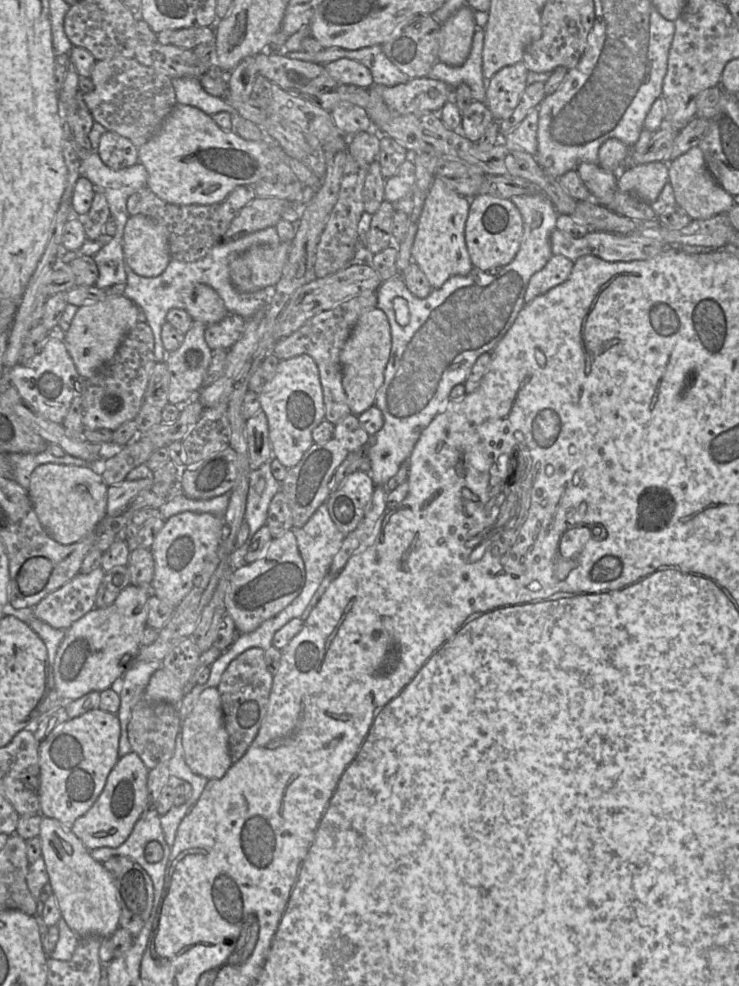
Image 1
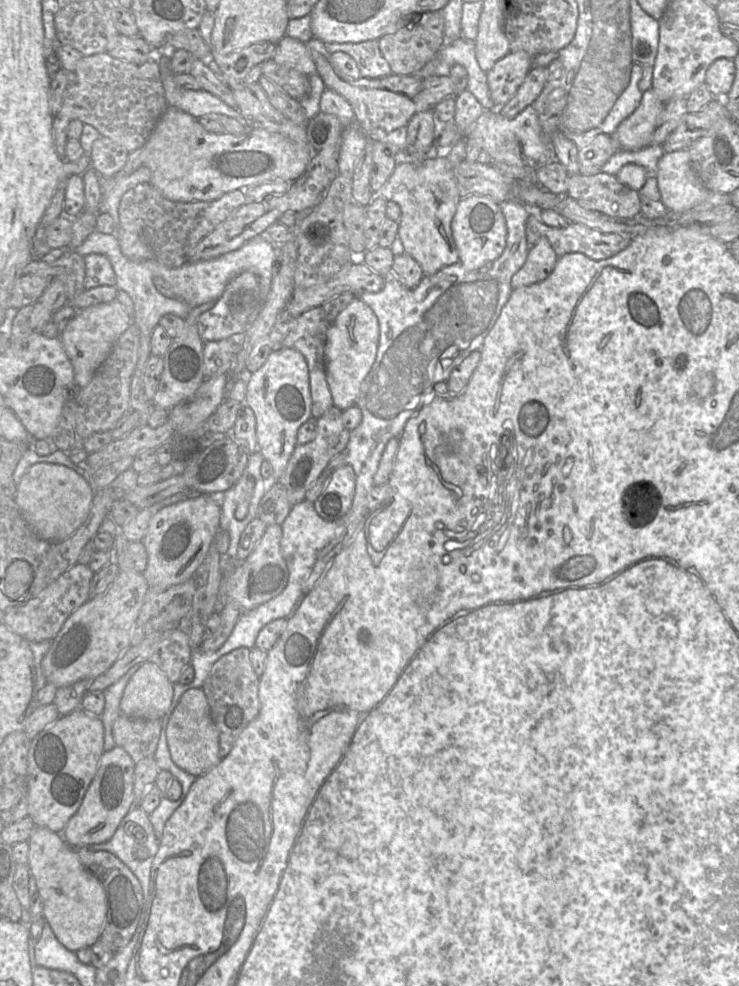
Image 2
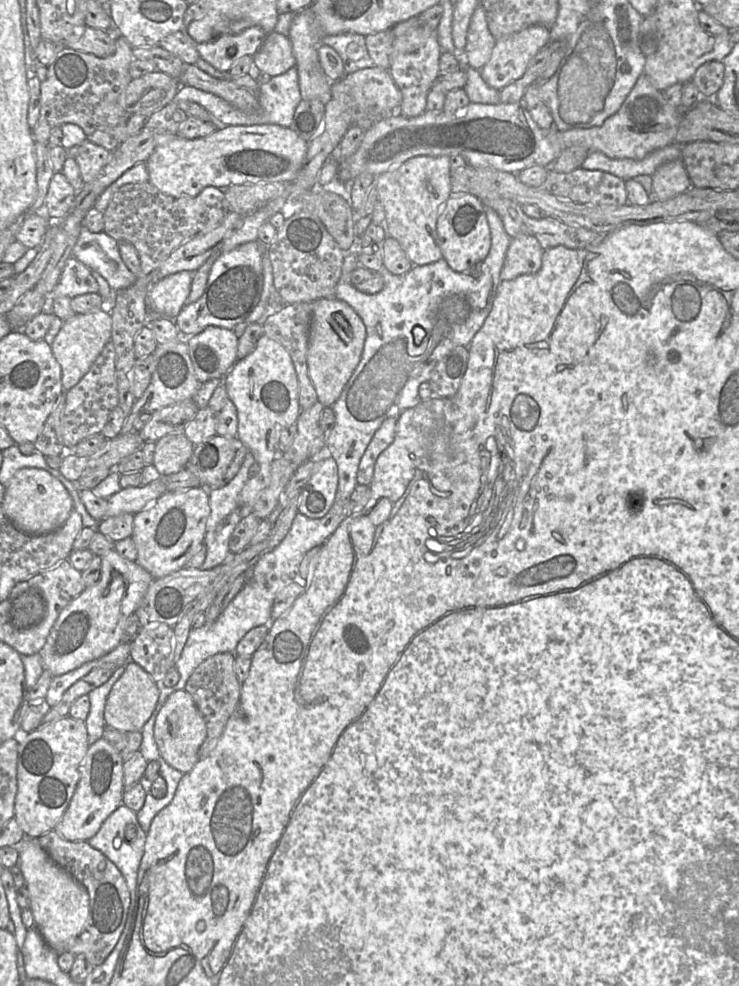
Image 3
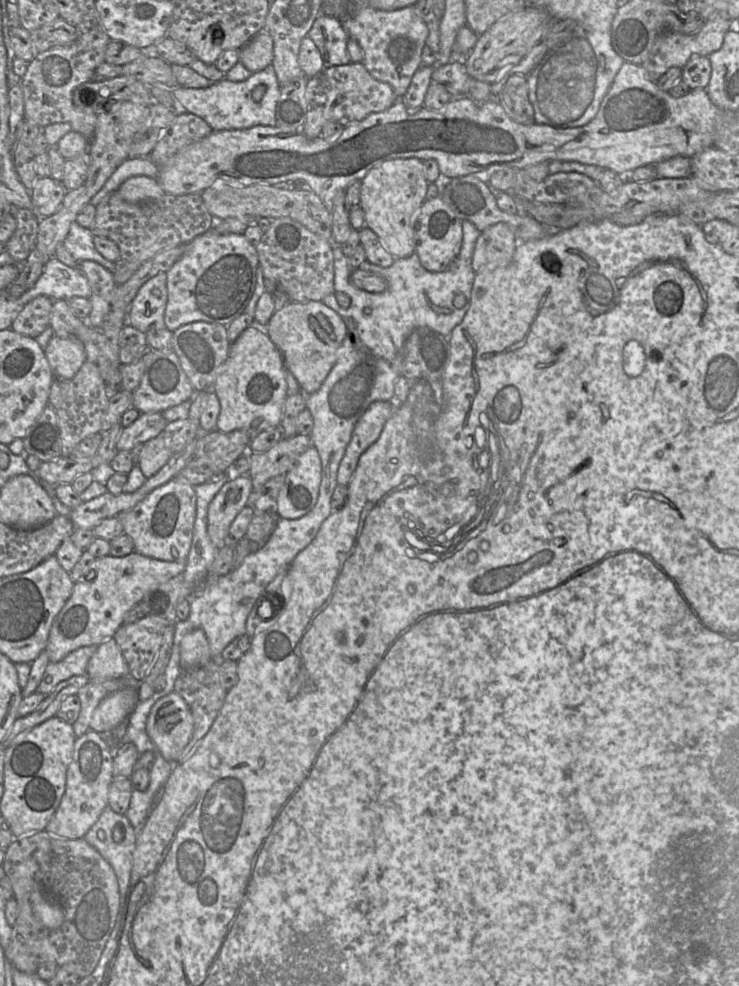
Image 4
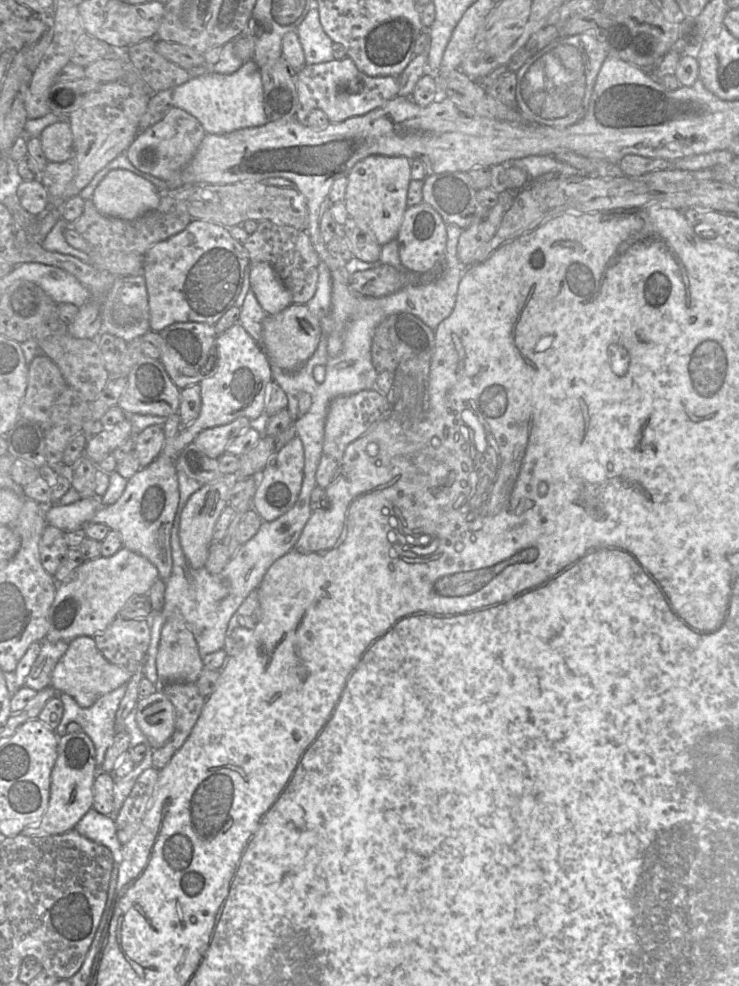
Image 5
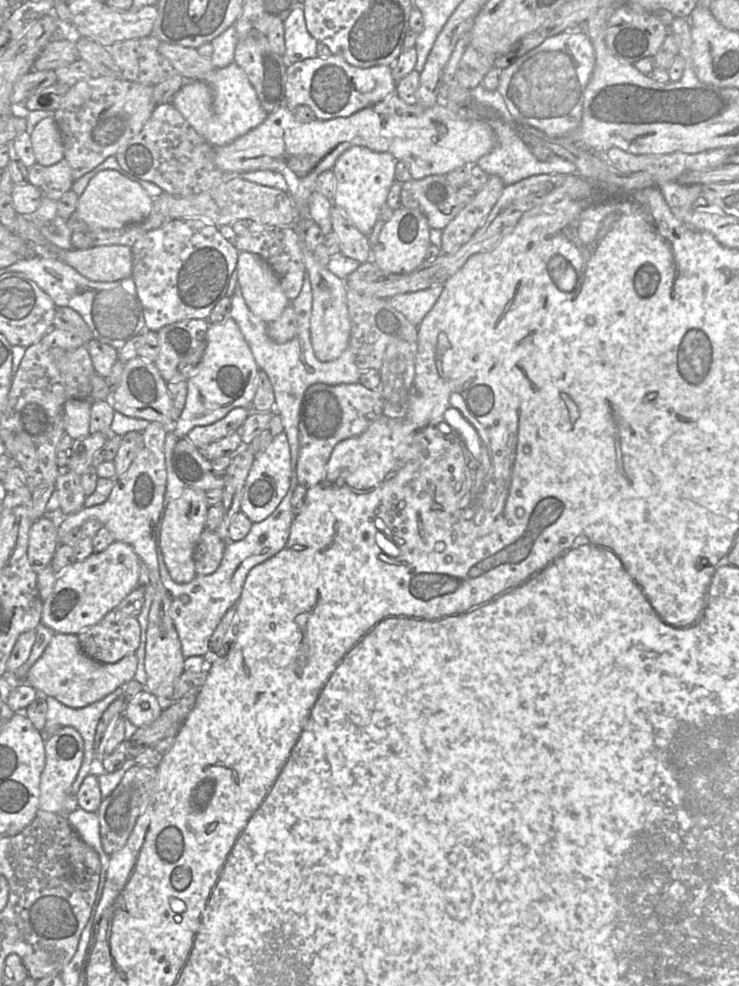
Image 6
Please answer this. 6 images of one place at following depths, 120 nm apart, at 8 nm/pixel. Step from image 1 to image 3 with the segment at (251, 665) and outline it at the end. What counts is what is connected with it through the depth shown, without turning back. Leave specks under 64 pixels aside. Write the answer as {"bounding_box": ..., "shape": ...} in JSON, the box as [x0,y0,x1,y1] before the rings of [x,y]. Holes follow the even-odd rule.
{"bounding_box":[184,652,241,738],"shape":[[[225,652],[207,658],[189,676],[184,690],[188,692],[202,714],[207,728],[207,738],[219,738],[228,719],[237,710],[241,685],[234,670],[236,654]]]}

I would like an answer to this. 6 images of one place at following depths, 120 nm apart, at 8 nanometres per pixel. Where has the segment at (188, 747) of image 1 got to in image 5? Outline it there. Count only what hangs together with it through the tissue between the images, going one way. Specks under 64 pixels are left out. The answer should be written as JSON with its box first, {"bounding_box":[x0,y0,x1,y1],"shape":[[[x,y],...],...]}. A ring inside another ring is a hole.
{"bounding_box":[136,691,176,749],"shape":[[[162,691],[138,700],[136,721],[152,749],[164,746],[175,730],[176,713],[173,704]]]}

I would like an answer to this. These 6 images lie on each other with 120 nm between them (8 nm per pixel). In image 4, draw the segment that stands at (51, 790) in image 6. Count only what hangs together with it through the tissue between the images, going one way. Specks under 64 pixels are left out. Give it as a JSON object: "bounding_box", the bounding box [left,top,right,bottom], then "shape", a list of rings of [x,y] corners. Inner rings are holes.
{"bounding_box":[45,730,114,839],"shape":[[[89,730],[76,737],[72,761],[67,768],[65,792],[45,828],[48,833],[63,839],[84,838],[108,806],[109,787],[114,778],[113,756],[113,748],[100,733]]]}

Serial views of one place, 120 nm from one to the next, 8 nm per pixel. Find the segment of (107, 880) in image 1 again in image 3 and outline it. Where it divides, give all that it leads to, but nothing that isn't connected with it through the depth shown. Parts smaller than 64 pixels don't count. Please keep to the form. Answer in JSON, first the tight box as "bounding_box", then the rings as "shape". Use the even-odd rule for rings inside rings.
{"bounding_box":[18,838,89,954],"shape":[[[26,838],[18,850],[18,865],[30,894],[30,910],[36,929],[54,951],[64,954],[88,924],[89,895],[83,886],[50,858],[37,839]]]}

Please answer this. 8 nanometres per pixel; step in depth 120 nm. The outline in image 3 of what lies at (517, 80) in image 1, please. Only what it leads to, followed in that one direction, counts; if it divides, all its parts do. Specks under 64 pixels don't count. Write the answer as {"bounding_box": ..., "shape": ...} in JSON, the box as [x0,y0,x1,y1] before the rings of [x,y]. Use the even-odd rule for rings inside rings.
{"bounding_box":[480,25,551,91],"shape":[[[543,25],[496,39],[489,61],[480,70],[483,80],[500,91],[521,78],[531,59],[551,41],[549,29]]]}

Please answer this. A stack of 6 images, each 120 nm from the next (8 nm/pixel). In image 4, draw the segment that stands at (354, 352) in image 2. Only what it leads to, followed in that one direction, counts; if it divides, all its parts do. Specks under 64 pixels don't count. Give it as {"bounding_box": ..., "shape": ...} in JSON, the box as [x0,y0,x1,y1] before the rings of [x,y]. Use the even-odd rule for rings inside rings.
{"bounding_box":[265,301,347,394],"shape":[[[322,301],[290,302],[277,308],[265,331],[280,351],[286,371],[295,377],[304,394],[312,394],[321,387],[347,333],[342,318]]]}

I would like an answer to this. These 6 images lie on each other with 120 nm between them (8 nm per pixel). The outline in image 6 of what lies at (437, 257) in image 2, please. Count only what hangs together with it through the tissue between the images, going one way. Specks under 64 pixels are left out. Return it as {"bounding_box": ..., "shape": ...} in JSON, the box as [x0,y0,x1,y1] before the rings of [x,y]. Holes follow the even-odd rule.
{"bounding_box":[330,146,399,236],"shape":[[[361,146],[347,149],[330,170],[335,177],[333,207],[345,213],[365,236],[369,236],[379,219],[381,208],[387,203],[391,186],[395,182],[395,168],[399,161],[387,153],[375,152]]]}

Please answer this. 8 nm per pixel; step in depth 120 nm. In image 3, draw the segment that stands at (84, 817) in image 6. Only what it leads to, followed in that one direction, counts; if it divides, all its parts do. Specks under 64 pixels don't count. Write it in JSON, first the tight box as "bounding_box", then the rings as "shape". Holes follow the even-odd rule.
{"bounding_box":[87,805,146,899],"shape":[[[120,805],[102,823],[99,831],[87,841],[118,868],[126,881],[131,899],[137,894],[137,877],[144,853],[146,833],[137,820],[137,812]],[[127,825],[134,825],[134,839],[124,839]]]}

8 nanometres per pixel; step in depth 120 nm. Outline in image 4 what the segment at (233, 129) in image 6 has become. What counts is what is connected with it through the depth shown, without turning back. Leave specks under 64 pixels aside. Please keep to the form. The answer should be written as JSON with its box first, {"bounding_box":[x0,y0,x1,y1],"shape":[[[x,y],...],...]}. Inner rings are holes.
{"bounding_box":[173,66,280,130],"shape":[[[268,66],[264,70],[253,72],[244,81],[222,79],[206,88],[173,88],[174,96],[184,106],[186,112],[205,120],[212,130],[246,129],[253,126],[277,126],[276,106],[280,95],[280,83],[275,70]],[[260,85],[266,86],[266,92],[260,101],[253,99],[253,90]]]}

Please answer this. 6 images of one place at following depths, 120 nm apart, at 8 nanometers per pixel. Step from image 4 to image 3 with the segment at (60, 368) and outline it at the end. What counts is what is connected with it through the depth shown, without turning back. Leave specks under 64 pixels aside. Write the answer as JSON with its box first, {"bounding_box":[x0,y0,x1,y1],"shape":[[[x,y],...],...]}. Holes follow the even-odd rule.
{"bounding_box":[51,308,112,391],"shape":[[[99,308],[86,314],[73,314],[64,321],[51,343],[54,357],[61,366],[61,380],[64,391],[74,387],[88,372],[95,359],[111,337],[112,320],[109,312]]]}

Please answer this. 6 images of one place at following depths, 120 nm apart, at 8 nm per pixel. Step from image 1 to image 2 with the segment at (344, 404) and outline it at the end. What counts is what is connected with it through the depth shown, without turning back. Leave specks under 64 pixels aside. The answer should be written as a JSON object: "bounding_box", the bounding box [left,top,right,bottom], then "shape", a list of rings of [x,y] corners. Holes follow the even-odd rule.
{"bounding_box":[267,293,357,418],"shape":[[[343,293],[335,296],[320,306],[302,313],[296,318],[288,321],[277,320],[267,336],[268,346],[272,351],[282,348],[292,348],[300,352],[305,358],[308,366],[313,418],[321,417],[330,407],[333,406],[331,392],[326,380],[324,360],[324,350],[328,329],[335,321],[338,314],[355,298],[357,298],[357,296],[352,293]]]}

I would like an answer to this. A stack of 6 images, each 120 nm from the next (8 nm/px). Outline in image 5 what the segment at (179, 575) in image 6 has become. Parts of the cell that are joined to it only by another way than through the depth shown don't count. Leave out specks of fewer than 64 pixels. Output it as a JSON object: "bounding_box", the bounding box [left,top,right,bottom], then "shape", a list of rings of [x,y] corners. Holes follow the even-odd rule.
{"bounding_box":[179,474,238,568],"shape":[[[224,474],[217,481],[204,484],[193,493],[180,512],[179,541],[184,556],[192,568],[205,565],[208,557],[209,546],[214,540],[213,530],[222,511],[228,506],[230,491],[238,482],[238,474]]]}

